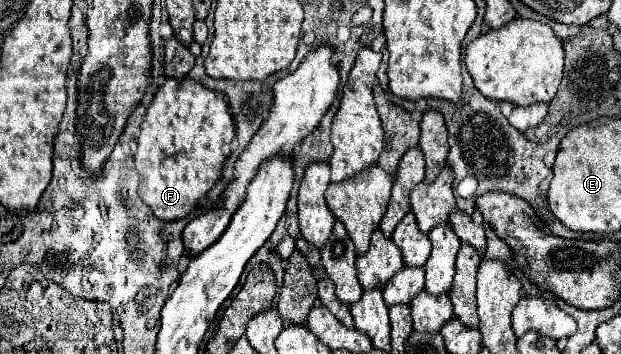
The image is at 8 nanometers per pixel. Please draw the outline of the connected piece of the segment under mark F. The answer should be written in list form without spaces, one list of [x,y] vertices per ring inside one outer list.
[[[168,78],[156,92],[150,108],[146,110],[136,150],[136,170],[140,174],[138,194],[146,206],[154,212],[162,222],[174,222],[192,212],[192,208],[206,196],[206,192],[222,178],[222,168],[226,158],[230,156],[230,146],[236,136],[236,128],[232,116],[228,114],[228,106],[224,98],[192,78],[176,80]]]

